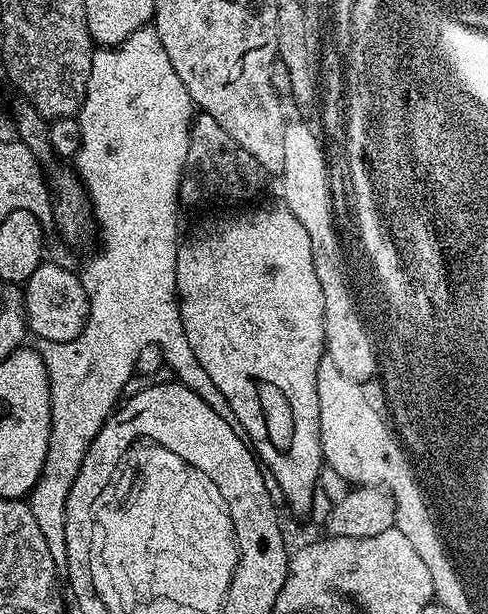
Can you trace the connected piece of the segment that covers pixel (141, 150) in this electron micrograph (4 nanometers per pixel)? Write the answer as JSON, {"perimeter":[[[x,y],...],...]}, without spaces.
{"perimeter":[[[146,27],[140,29],[130,35],[122,45],[101,47],[94,52],[91,59],[91,75],[87,79],[85,102],[81,104],[79,110],[81,145],[77,149],[75,172],[88,194],[88,202],[92,208],[92,216],[95,218],[96,228],[101,228],[101,250],[86,263],[85,270],[80,270],[79,273],[85,293],[89,297],[89,316],[85,318],[84,329],[82,329],[79,336],[70,341],[41,341],[39,345],[39,352],[41,358],[45,361],[47,375],[49,376],[51,427],[49,428],[47,459],[43,463],[41,477],[35,483],[35,487],[27,499],[27,504],[35,516],[35,523],[38,524],[39,531],[43,533],[51,559],[55,561],[55,565],[59,571],[68,568],[66,563],[67,549],[66,539],[64,538],[64,524],[66,522],[67,495],[71,495],[71,483],[75,483],[75,475],[79,475],[82,472],[81,468],[83,467],[83,459],[87,455],[87,447],[91,447],[91,443],[95,439],[95,435],[99,435],[103,423],[113,414],[114,409],[118,408],[119,402],[123,397],[124,385],[134,377],[139,353],[147,344],[157,344],[162,349],[164,364],[169,369],[170,367],[173,368],[173,373],[177,376],[174,378],[180,384],[187,386],[191,391],[195,391],[195,395],[199,395],[199,399],[203,399],[203,403],[207,403],[211,407],[211,411],[215,411],[215,415],[219,415],[219,419],[223,419],[223,423],[227,423],[227,427],[231,427],[231,431],[235,431],[235,435],[239,435],[239,439],[243,439],[246,442],[249,440],[247,431],[243,431],[243,423],[239,423],[239,419],[235,419],[235,411],[231,411],[231,403],[227,403],[226,397],[223,396],[223,391],[219,391],[219,387],[215,387],[215,383],[211,383],[211,375],[207,375],[207,371],[203,371],[203,367],[199,367],[199,359],[195,359],[195,351],[191,351],[191,343],[187,343],[187,335],[183,331],[181,303],[177,299],[177,276],[175,275],[177,251],[179,248],[179,240],[177,241],[177,205],[179,206],[181,176],[185,170],[187,147],[189,146],[189,131],[194,116],[195,106],[193,100],[189,97],[187,87],[183,87],[183,79],[179,79],[175,67],[171,67],[171,59],[167,59],[167,51],[163,51],[163,43],[159,39],[156,28]]]}

